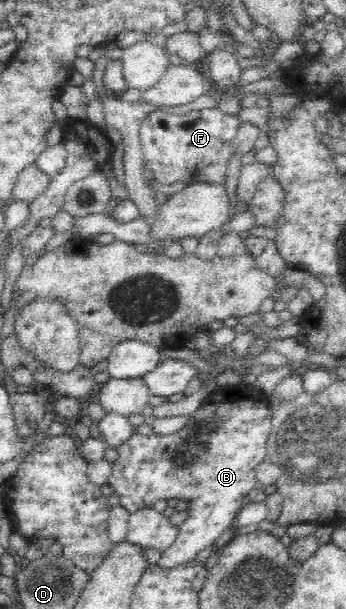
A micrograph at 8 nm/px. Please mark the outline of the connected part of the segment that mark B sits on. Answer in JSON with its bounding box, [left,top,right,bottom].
[109,383,272,569]

